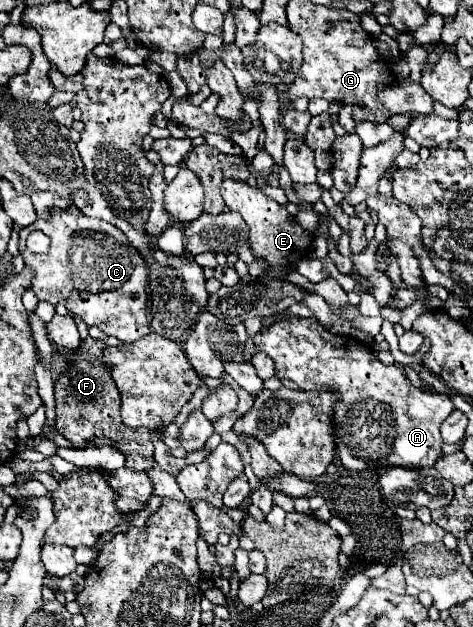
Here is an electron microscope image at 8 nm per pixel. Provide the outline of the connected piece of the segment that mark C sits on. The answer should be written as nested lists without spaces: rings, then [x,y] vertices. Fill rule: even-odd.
[[[77,207],[69,209],[51,209],[49,219],[37,219],[33,225],[19,231],[19,253],[25,259],[25,267],[33,269],[33,285],[31,289],[41,301],[49,301],[53,305],[61,303],[69,309],[69,313],[81,317],[87,325],[99,327],[105,335],[113,335],[123,343],[133,343],[145,335],[149,335],[149,321],[147,321],[147,265],[139,251],[127,241],[123,231],[115,229],[115,225],[85,217]],[[31,231],[43,231],[51,239],[49,253],[37,255],[25,247],[25,239]]]

